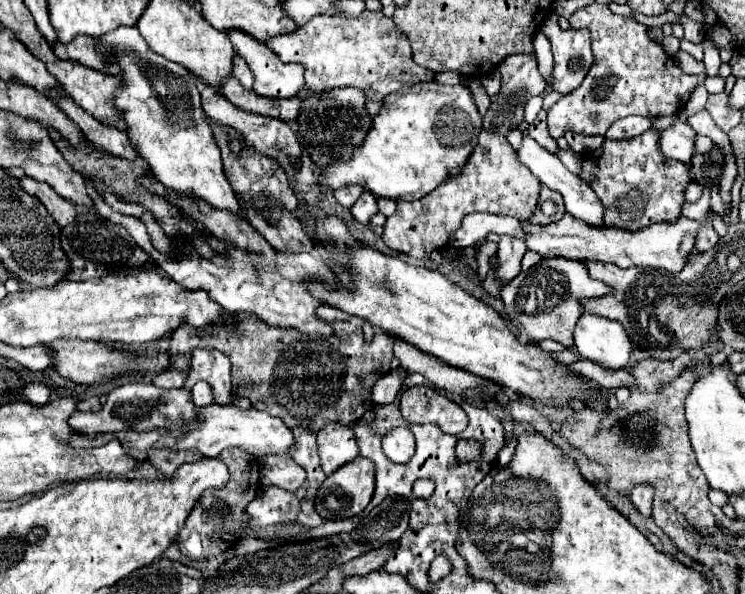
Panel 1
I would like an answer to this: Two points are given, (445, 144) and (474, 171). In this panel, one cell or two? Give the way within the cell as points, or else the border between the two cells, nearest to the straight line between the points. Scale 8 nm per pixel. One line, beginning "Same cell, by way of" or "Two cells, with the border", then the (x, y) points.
Two cells, with the border (423, 198), (462, 172), (483, 130)

